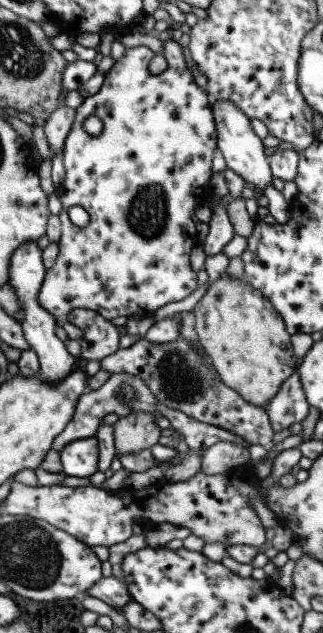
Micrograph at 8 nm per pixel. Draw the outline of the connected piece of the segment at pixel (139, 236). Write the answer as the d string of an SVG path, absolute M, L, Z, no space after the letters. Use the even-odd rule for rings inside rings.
M170 39L164 42L162 56L168 62L168 68L159 75L152 75L149 71L149 63L154 59L155 54L147 46L139 45L136 47L126 48L124 56L114 62L112 68L105 73L104 84L96 95L88 97L82 105L75 111L75 119L65 140L63 164L66 170L64 181L57 189L58 196L62 202L62 212L59 215L61 221L62 235L57 242L59 254L54 265L45 271L44 282L40 286L38 294L38 303L54 315L56 325L63 327L71 340L80 341L83 337L83 331L70 323L69 315L73 309L91 309L102 315L107 320L116 317L151 317L159 307L180 301L188 297L198 287L198 275L193 271L190 265L190 251L198 243L198 231L196 222L192 220L196 208L202 204L210 204L215 196L214 189L210 186L210 175L212 175L212 155L217 149L217 132L213 121L210 97L200 83L200 79L194 77L189 71L189 67L184 59L184 53L177 41ZM96 116L104 124L103 131L100 135L89 135L84 129L84 122L88 117ZM80 206L90 214L90 221L85 227L78 227L70 221L68 210L71 207Z

